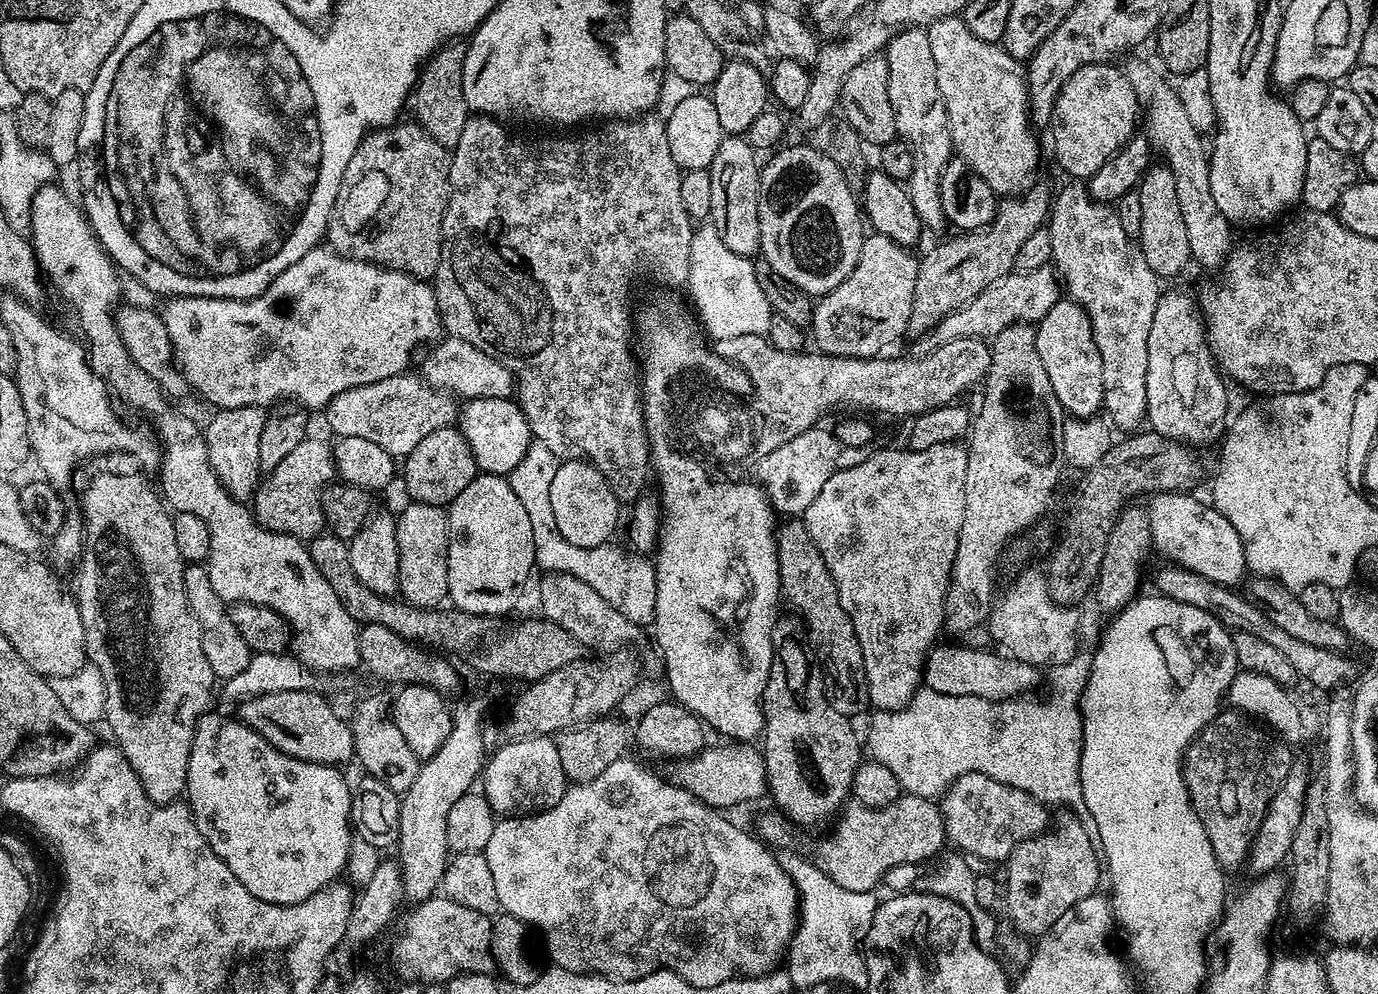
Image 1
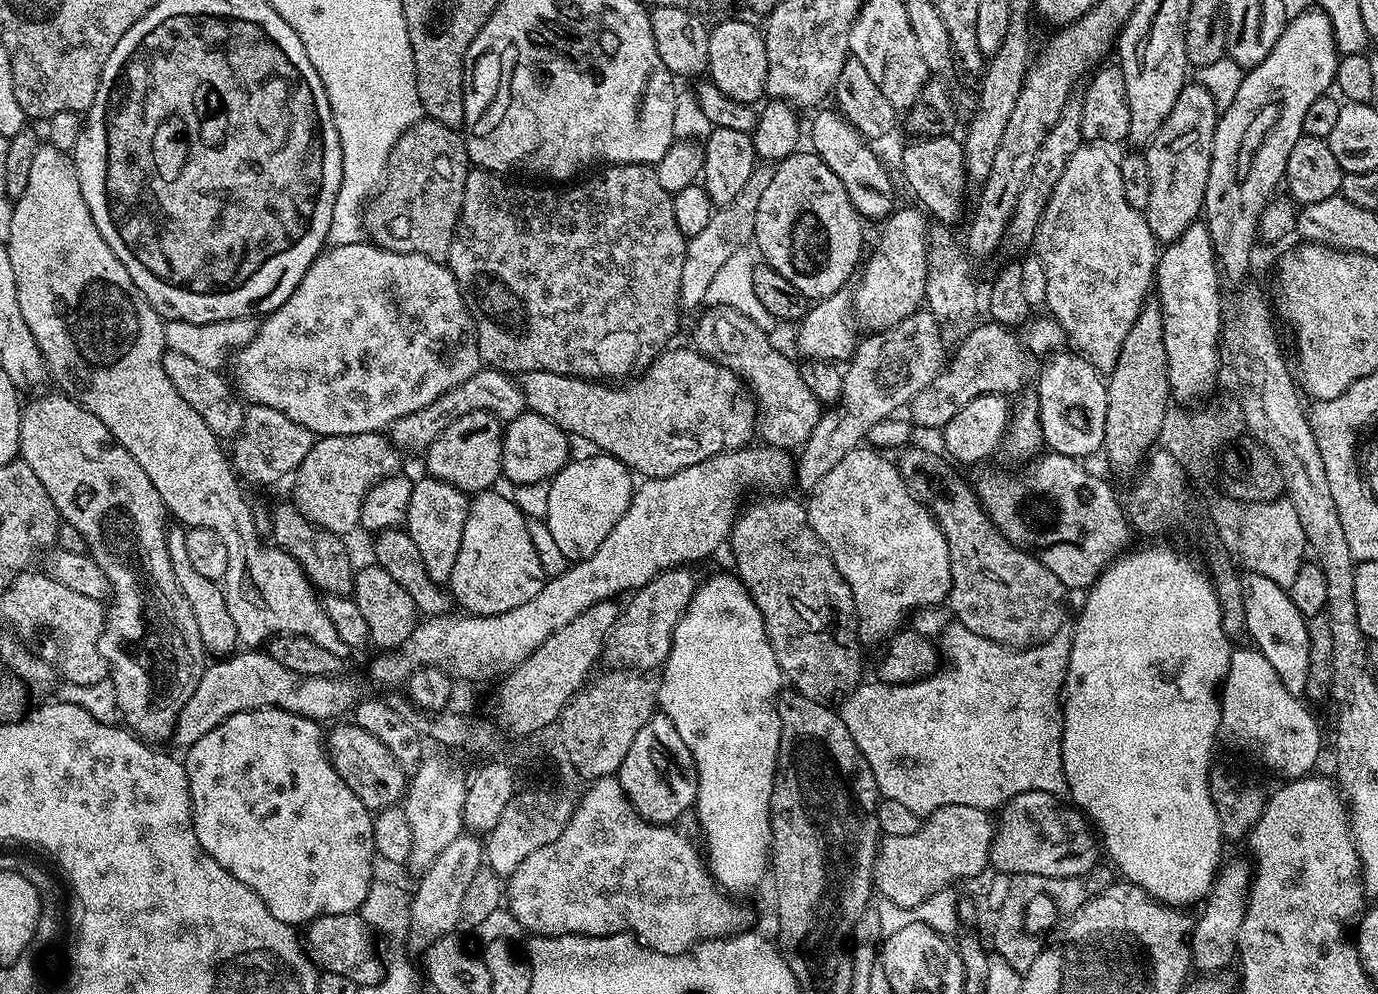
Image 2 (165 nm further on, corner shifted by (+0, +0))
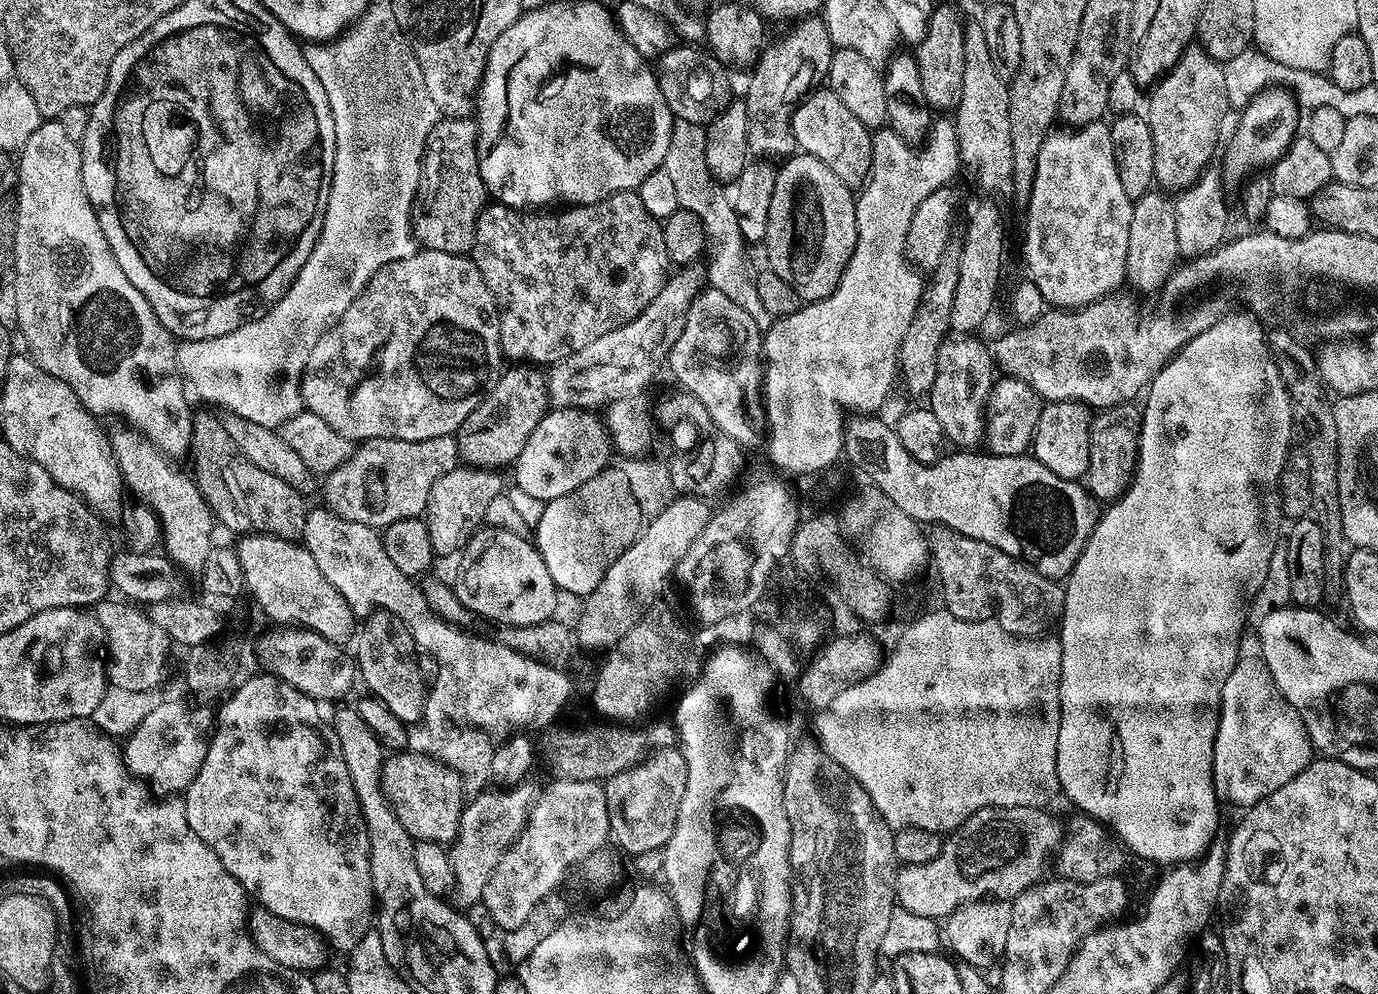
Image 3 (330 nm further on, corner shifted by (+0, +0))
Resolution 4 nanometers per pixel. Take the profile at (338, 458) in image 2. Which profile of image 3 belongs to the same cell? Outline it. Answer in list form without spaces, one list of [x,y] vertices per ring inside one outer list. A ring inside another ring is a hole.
[[[439,436],[433,440],[366,440],[357,450],[349,451],[348,455],[323,477],[323,507],[329,512],[338,514],[350,522],[362,522],[371,528],[382,530],[395,520],[415,516],[423,517],[430,498],[430,490],[442,474],[457,467],[458,453],[456,441],[452,436]]]

